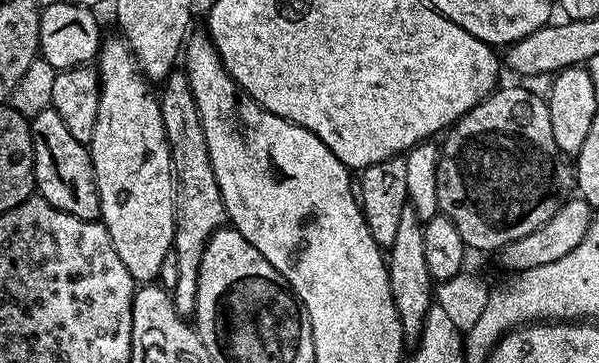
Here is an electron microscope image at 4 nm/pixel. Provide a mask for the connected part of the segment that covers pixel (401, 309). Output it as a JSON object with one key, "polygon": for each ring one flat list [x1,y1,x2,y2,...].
{"polygon":[[407,204,400,212,396,240,392,240,392,244,388,247,388,280,392,288,392,300,400,316,402,337,406,340,416,340,422,335,424,316,428,316,428,308,435,305,436,283,428,272,428,264,424,257,423,225,414,209]]}

